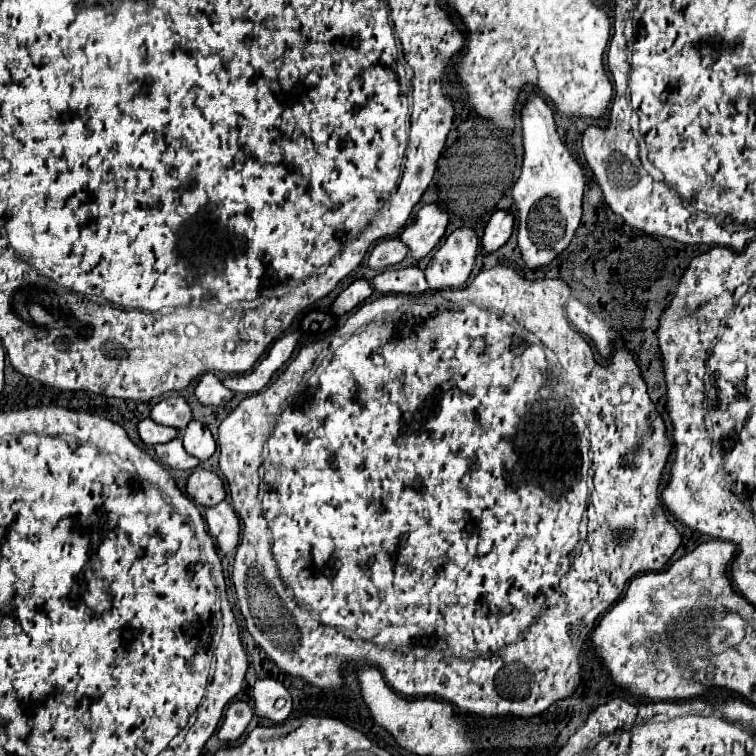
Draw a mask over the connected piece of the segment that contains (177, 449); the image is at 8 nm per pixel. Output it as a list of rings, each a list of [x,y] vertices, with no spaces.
[[[175,438],[175,440],[165,442],[165,444],[157,444],[155,454],[157,454],[157,460],[163,466],[177,468],[177,470],[193,470],[199,464],[197,458],[193,458],[185,452],[185,448],[181,444],[181,438]]]

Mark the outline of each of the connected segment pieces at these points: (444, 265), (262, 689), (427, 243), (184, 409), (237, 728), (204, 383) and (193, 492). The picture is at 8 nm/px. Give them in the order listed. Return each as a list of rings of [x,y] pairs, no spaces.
[[[463,226],[447,236],[445,244],[433,254],[425,268],[427,282],[433,290],[459,288],[467,282],[479,248],[479,238],[473,228]]]
[[[263,678],[255,682],[253,700],[255,714],[269,718],[271,722],[283,722],[291,712],[291,694],[281,682],[273,678]]]
[[[425,204],[413,218],[413,222],[399,234],[401,240],[409,246],[413,258],[427,256],[441,236],[445,234],[445,228],[449,224],[449,214],[439,204]]]
[[[175,396],[175,398],[157,402],[151,410],[151,418],[159,424],[175,426],[175,428],[183,430],[183,426],[187,426],[191,420],[191,408],[187,406],[187,402],[183,398]]]
[[[235,700],[233,704],[229,704],[229,708],[225,712],[223,726],[219,730],[219,740],[235,742],[245,732],[251,718],[253,718],[253,710],[245,700]]]
[[[205,374],[195,388],[195,396],[201,404],[221,406],[233,398],[233,392],[229,392],[229,388],[225,388],[215,374]]]
[[[203,468],[193,470],[193,474],[189,476],[187,494],[195,504],[199,504],[203,508],[217,506],[225,498],[221,478],[215,472],[209,472],[209,470],[203,470]]]

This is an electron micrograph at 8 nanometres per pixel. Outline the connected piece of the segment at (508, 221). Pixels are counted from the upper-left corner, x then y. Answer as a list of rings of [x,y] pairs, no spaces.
[[[497,210],[493,212],[491,220],[485,226],[485,234],[483,234],[483,248],[487,252],[495,252],[497,248],[501,248],[509,236],[513,232],[513,214],[507,210]]]

